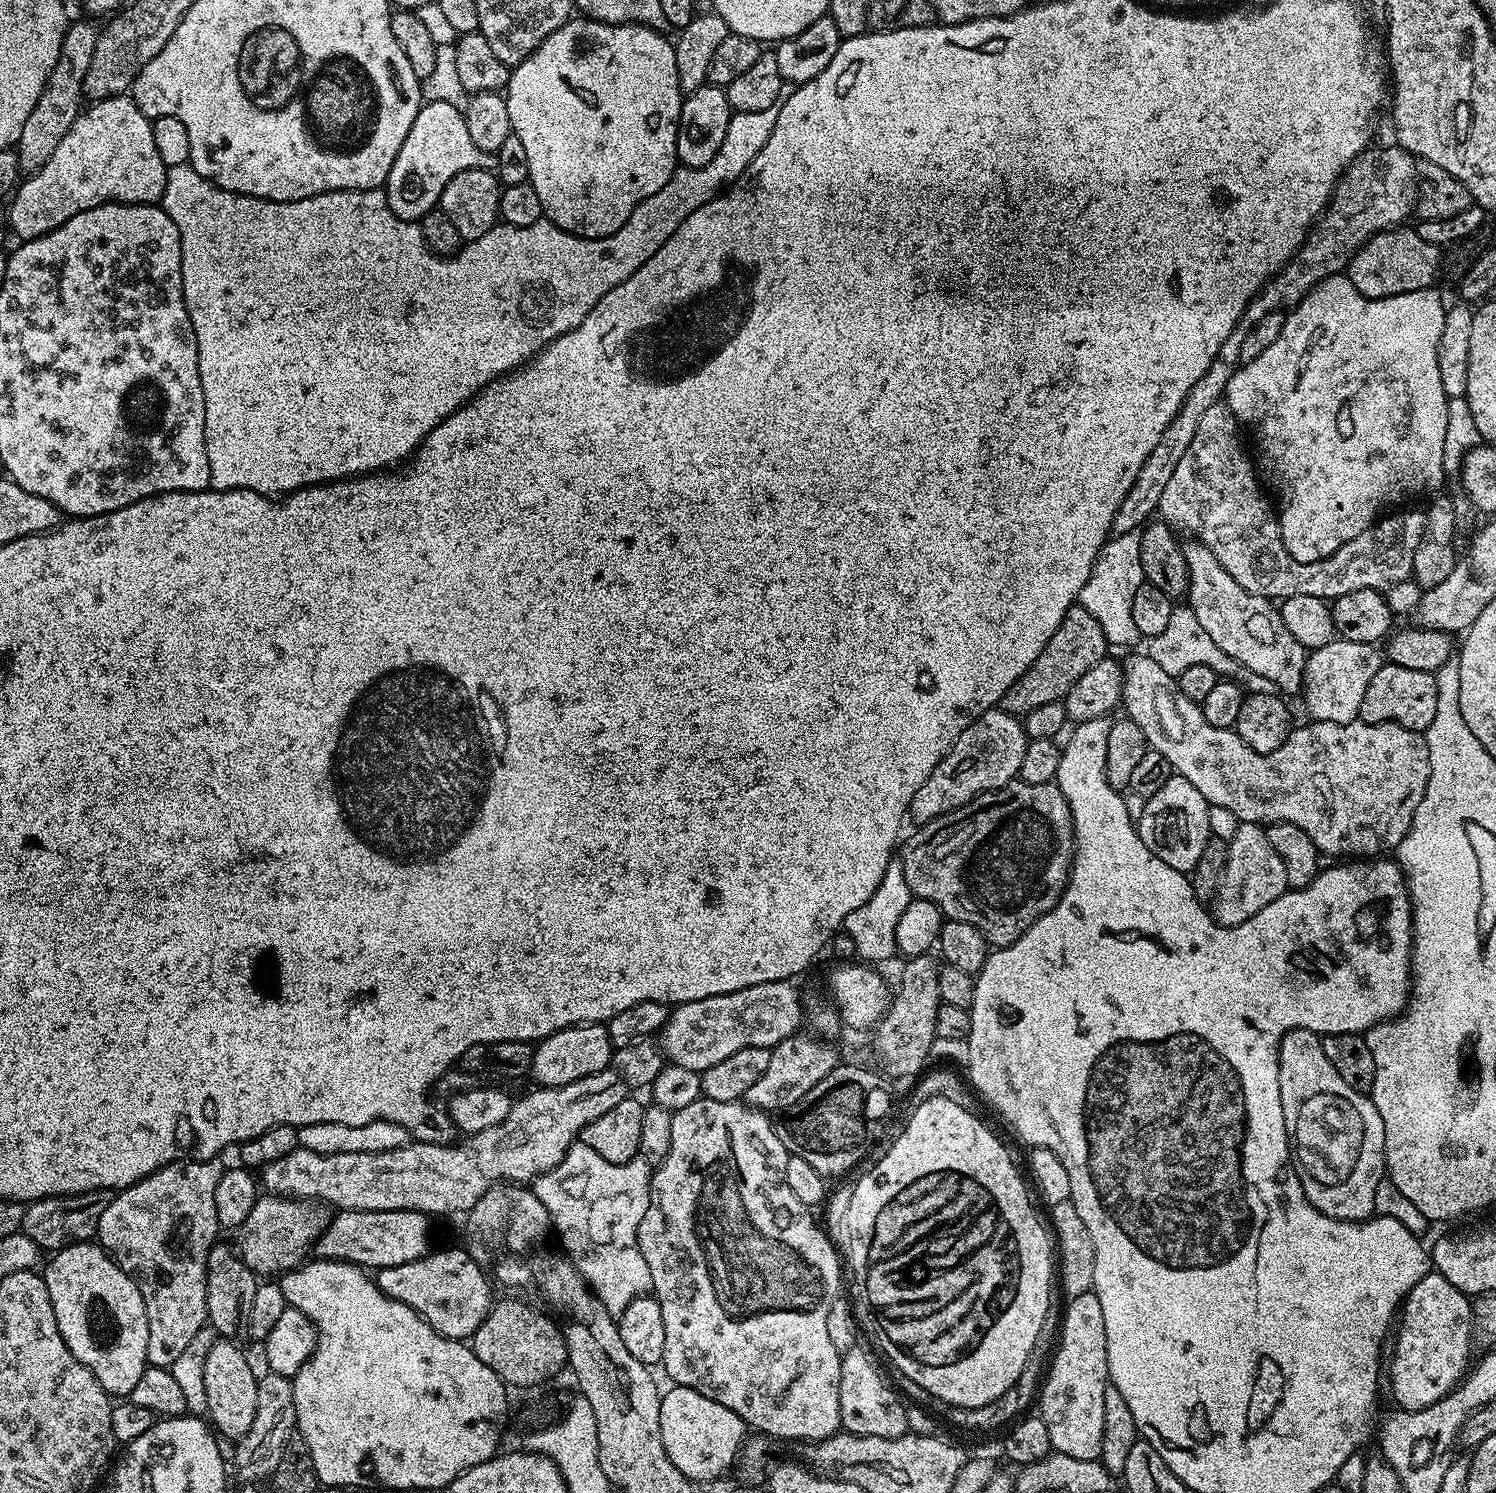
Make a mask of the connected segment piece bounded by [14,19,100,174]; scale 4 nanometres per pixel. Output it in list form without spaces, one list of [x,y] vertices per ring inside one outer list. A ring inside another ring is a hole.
[[[91,19],[69,23],[62,38],[62,50],[58,54],[58,62],[54,62],[54,70],[42,90],[42,98],[38,98],[34,110],[30,110],[30,118],[26,118],[26,126],[22,126],[22,134],[14,145],[14,151],[20,159],[21,173],[31,174],[46,166],[50,154],[58,147],[58,142],[70,130],[70,126],[80,115],[84,95],[84,79],[86,70],[90,70],[90,58],[94,58],[94,46],[98,42],[100,32],[91,24]]]

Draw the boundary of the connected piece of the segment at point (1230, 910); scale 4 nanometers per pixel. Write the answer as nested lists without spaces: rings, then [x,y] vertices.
[[[1240,822],[1232,840],[1228,841],[1226,870],[1216,891],[1214,907],[1211,909],[1212,919],[1225,928],[1234,928],[1254,918],[1254,914],[1258,914],[1262,906],[1270,906],[1274,898],[1286,891],[1289,891],[1286,866],[1278,850],[1270,846],[1267,831],[1259,824]]]

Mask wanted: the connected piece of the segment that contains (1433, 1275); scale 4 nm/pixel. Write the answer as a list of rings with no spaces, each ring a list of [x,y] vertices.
[[[1429,1270],[1422,1282],[1408,1292],[1398,1316],[1400,1329],[1396,1332],[1396,1345],[1392,1348],[1392,1366],[1388,1374],[1392,1378],[1392,1396],[1396,1399],[1395,1407],[1405,1412],[1422,1412],[1431,1409],[1433,1404],[1444,1399],[1464,1380],[1469,1371],[1468,1355],[1474,1345],[1472,1326],[1472,1300],[1458,1286],[1446,1282],[1442,1274]]]

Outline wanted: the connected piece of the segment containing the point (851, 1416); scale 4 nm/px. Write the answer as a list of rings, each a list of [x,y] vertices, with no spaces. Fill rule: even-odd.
[[[853,1346],[843,1352],[840,1358],[840,1426],[841,1429],[855,1436],[869,1436],[870,1438],[898,1438],[908,1432],[908,1418],[906,1415],[906,1404],[902,1399],[901,1393],[890,1383],[889,1377],[884,1376],[882,1369],[876,1365],[876,1360],[867,1352],[866,1349],[860,1348],[861,1346]]]

